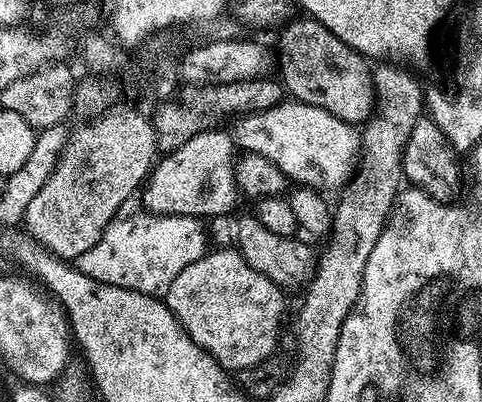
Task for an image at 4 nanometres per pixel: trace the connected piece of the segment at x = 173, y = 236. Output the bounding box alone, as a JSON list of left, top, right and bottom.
[77,209,208,295]

